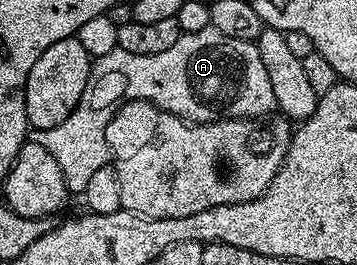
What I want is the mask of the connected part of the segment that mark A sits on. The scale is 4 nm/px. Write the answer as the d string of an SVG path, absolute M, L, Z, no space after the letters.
M206 27L201 29L201 33L189 33L188 35L180 34L177 41L173 41L173 45L169 45L169 49L165 49L165 53L153 53L152 55L142 55L141 53L125 53L116 49L111 53L96 58L90 64L88 73L88 84L85 85L85 91L81 95L81 99L77 101L76 107L67 120L61 122L61 125L56 125L51 129L44 131L32 130L29 135L30 142L37 145L45 145L45 149L49 149L49 153L53 153L57 165L61 165L61 173L65 177L65 185L68 192L81 193L85 189L85 185L89 185L89 180L92 179L93 173L97 173L97 169L108 166L109 152L106 145L105 131L109 121L116 113L117 108L126 103L128 100L143 100L158 107L160 112L176 116L180 119L191 120L197 123L214 123L216 119L263 119L270 116L276 110L275 98L273 97L273 85L269 85L269 77L265 74L265 65L261 65L261 53L255 47L254 43L249 41L237 41L237 37L225 37L225 33L217 33L217 29Z

